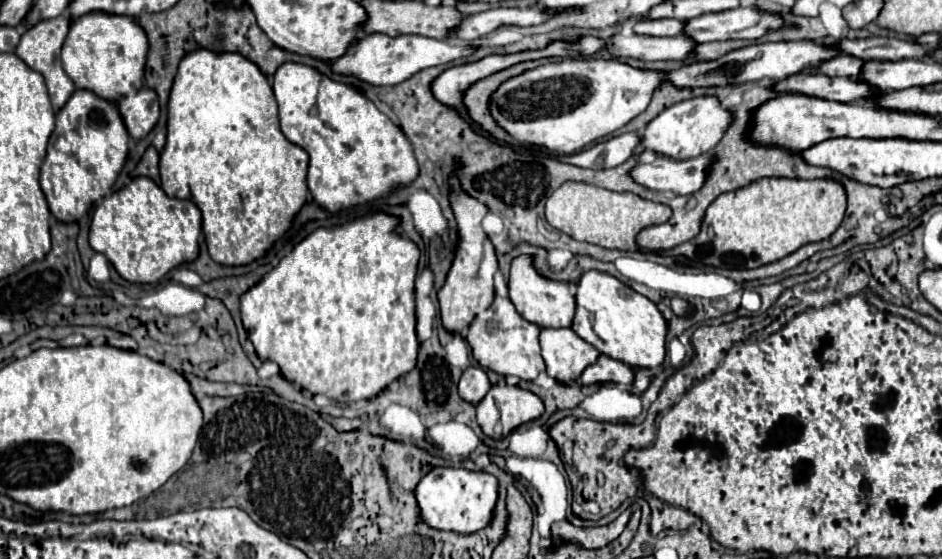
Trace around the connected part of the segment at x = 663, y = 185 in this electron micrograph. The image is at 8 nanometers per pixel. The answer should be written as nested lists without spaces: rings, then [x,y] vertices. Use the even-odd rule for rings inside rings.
[[[711,153],[693,157],[687,161],[673,161],[669,157],[657,157],[649,165],[635,165],[629,175],[635,183],[651,191],[671,191],[675,195],[689,195],[701,189]]]

